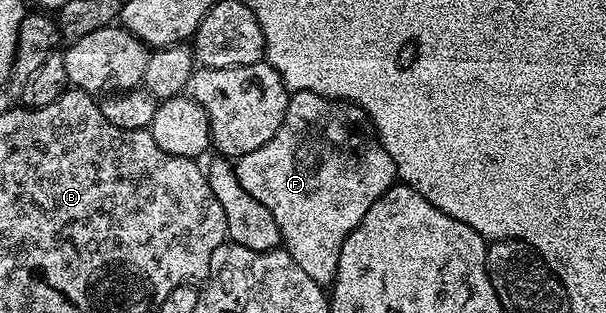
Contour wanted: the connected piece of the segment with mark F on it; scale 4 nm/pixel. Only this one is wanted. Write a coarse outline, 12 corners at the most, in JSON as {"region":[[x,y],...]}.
{"region":[[290,97],[236,159],[281,246],[323,288],[398,181],[343,102]]}

